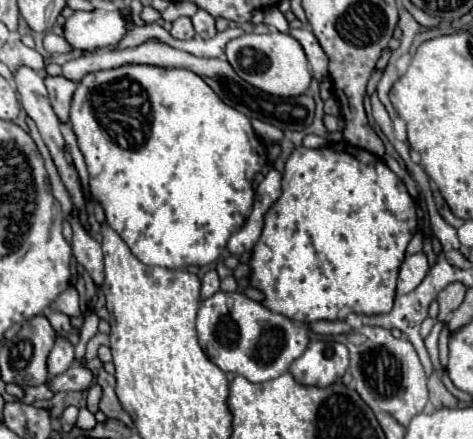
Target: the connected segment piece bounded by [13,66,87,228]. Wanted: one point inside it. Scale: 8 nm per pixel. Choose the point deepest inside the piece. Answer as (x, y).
(32, 92)

